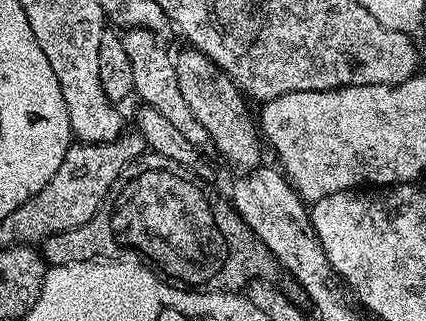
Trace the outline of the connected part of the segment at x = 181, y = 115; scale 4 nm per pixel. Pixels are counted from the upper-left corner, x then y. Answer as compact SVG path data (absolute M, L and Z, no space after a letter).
M130 28L121 37L128 60L132 64L133 93L137 96L139 94L145 105L152 106L163 114L182 133L184 140L194 143L199 148L205 147L210 140L208 132L204 128L204 124L200 124L200 120L196 120L196 116L192 116L192 108L188 108L183 94L180 93L180 83L176 80L176 68L171 51L166 51L158 43L161 42L159 35L150 30Z

